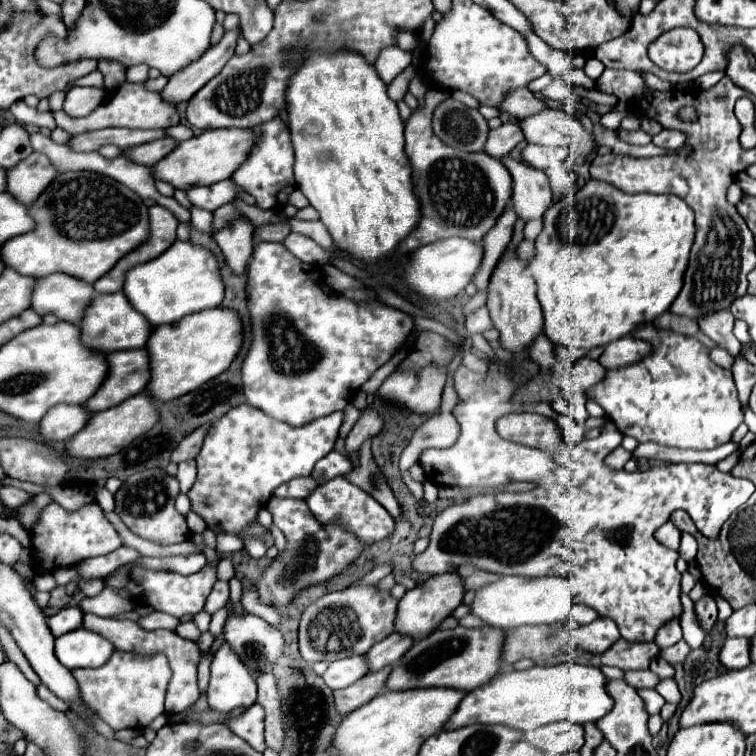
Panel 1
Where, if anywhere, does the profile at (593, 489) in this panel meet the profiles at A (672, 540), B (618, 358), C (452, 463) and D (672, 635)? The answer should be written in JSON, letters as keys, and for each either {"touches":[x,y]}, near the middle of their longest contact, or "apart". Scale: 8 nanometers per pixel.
{"A":{"touches":[660,542]},"B":"apart","C":{"touches":[544,476]},"D":{"touches":[663,624]}}

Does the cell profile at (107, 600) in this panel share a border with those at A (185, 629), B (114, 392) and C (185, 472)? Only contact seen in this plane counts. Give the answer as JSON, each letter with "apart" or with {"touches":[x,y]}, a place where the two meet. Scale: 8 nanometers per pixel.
{"A":"apart","B":"apart","C":"apart"}

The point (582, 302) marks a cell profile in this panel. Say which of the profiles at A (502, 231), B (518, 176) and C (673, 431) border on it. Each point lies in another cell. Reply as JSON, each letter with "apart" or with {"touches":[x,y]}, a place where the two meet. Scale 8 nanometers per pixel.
{"A":"apart","B":{"touches":[545,211]},"C":{"touches":[640,324]}}

